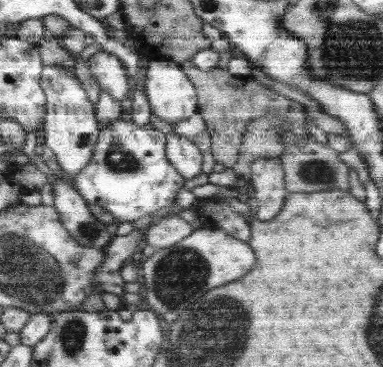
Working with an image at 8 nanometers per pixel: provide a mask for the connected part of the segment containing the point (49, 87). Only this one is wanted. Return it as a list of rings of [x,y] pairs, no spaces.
[[[46,65],[42,77],[41,88],[45,89],[45,99],[48,101],[44,146],[52,150],[61,169],[69,174],[77,174],[90,163],[100,137],[95,105],[88,99],[75,73],[68,73],[64,67]]]

